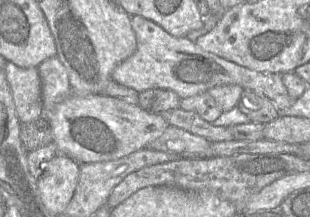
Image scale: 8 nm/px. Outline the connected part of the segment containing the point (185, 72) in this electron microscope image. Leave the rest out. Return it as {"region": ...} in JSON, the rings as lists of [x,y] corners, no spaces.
{"region":[[[131,16],[131,27],[136,38],[135,52],[118,64],[112,72],[113,81],[142,92],[152,88],[174,91],[181,99],[194,96],[219,85],[236,84],[268,98],[279,110],[293,105],[293,99],[282,82],[280,73],[256,71],[198,47],[187,37],[175,37],[155,22],[142,16]]]}

